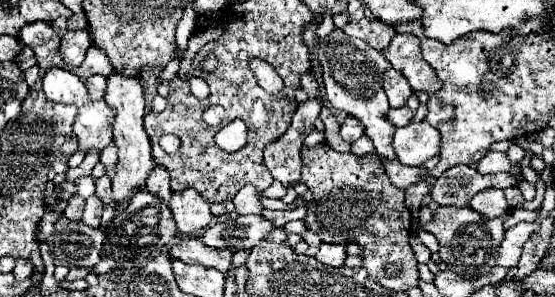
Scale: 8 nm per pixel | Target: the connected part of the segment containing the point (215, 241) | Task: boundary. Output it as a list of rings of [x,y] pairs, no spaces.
[[[228,215],[226,221],[206,227],[198,237],[208,247],[242,251],[258,245],[274,229],[274,221],[268,221],[260,215]]]

